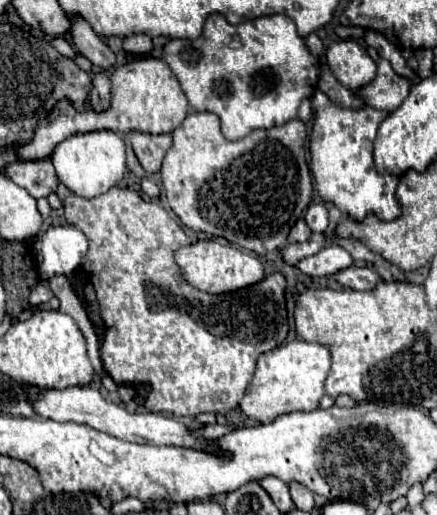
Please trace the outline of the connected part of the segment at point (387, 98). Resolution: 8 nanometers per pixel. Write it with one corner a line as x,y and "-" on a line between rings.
378,59
378,75
376,75
376,79
370,85
362,87
358,93
364,97
364,101
370,107
390,113
390,111
398,109
400,103
408,97
410,79
406,79
402,75
396,75
388,61

